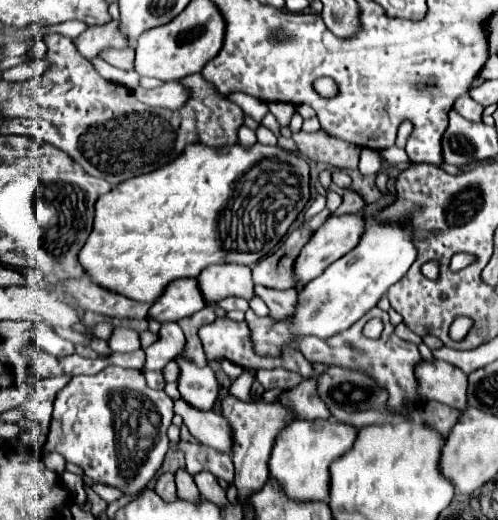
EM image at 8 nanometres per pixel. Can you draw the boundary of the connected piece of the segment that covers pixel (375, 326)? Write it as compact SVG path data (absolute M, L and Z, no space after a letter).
M374 318L369 320L363 329L363 334L369 338L377 339L383 331L383 323L380 319Z

